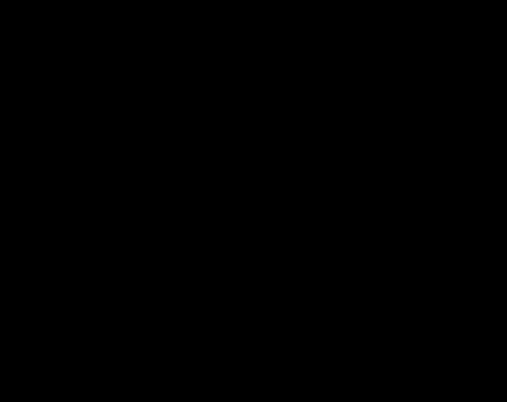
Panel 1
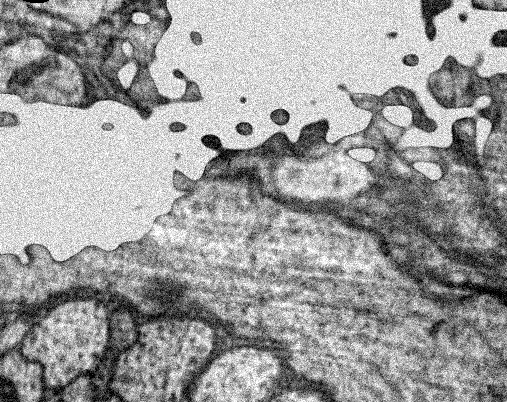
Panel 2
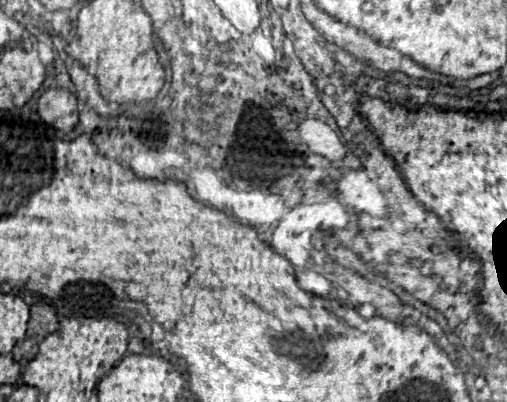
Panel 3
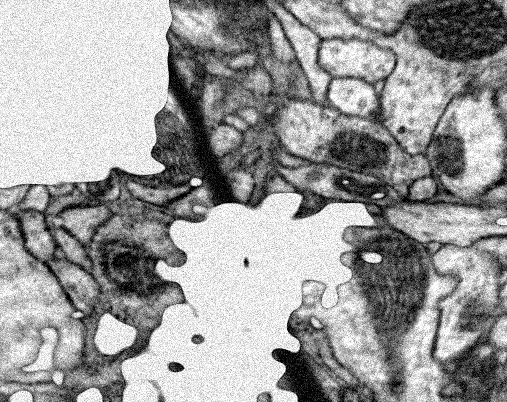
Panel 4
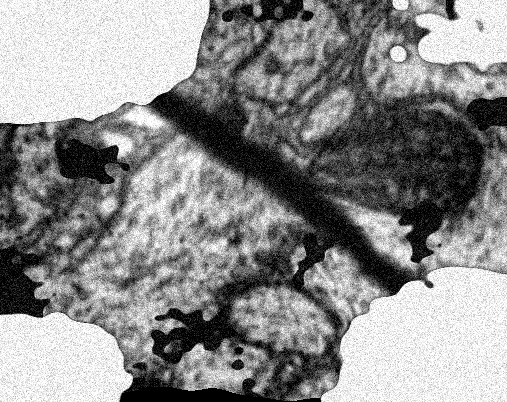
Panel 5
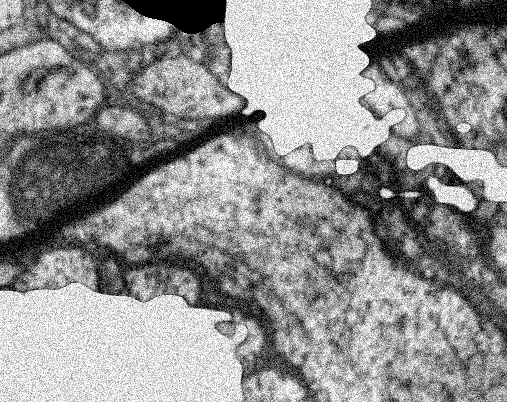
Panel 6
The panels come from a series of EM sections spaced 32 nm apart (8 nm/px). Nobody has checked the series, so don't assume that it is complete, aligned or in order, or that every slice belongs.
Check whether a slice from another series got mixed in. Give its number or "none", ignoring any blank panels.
4

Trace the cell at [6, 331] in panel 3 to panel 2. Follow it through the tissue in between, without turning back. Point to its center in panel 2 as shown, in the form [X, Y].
[70, 340]

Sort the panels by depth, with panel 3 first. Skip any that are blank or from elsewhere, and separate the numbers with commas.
3, 5, 2, 6

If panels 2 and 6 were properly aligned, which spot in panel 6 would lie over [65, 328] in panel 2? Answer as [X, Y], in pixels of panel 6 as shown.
[55, 275]

